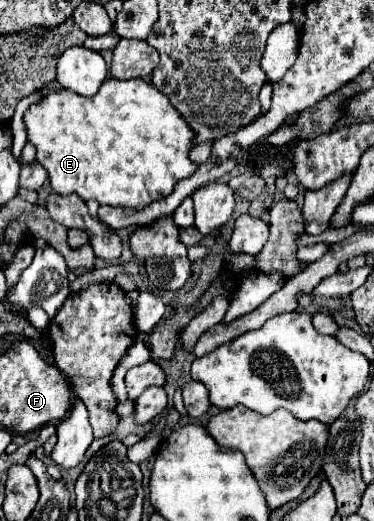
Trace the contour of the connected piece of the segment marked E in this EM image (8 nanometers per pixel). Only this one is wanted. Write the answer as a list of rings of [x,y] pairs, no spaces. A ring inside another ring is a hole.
[[[108,78],[92,98],[82,98],[70,90],[50,92],[40,104],[28,108],[24,122],[28,128],[28,142],[36,146],[38,160],[48,170],[52,190],[62,196],[78,194],[82,200],[142,210],[170,196],[176,182],[192,176],[198,168],[198,164],[190,160],[194,132],[188,122],[162,92],[140,78],[128,82]]]

